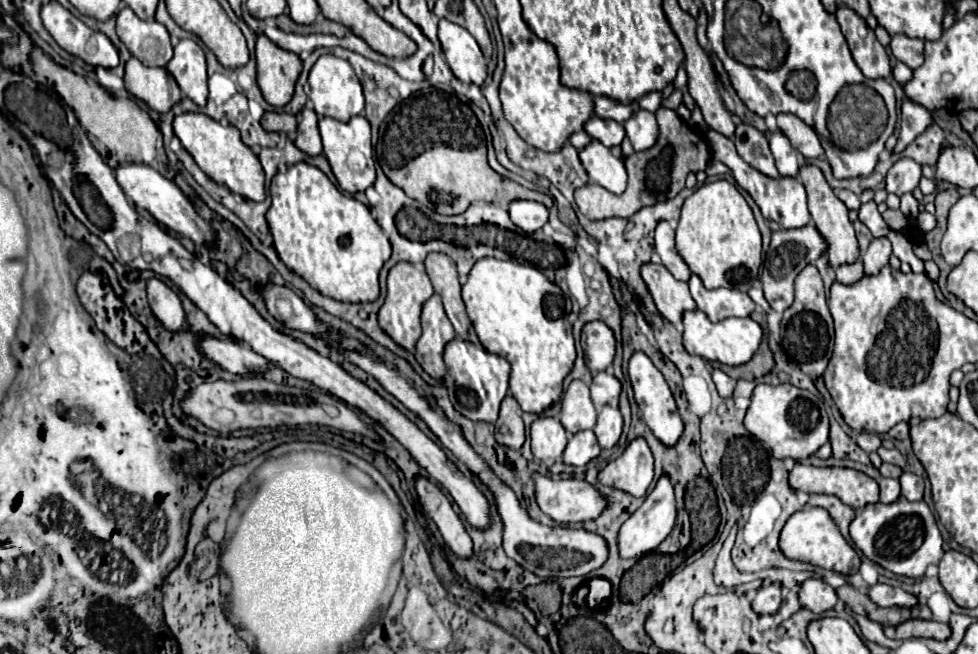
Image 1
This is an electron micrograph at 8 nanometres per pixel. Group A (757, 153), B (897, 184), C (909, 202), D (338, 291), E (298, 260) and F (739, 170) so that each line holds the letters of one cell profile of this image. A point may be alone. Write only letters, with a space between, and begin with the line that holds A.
A
B
C
D E
F

